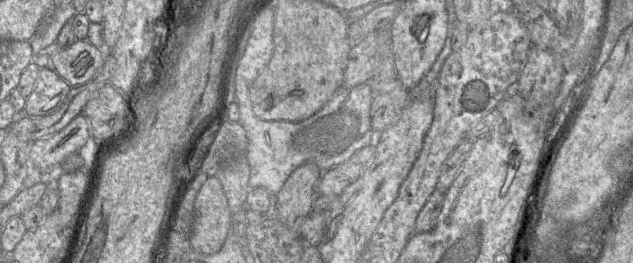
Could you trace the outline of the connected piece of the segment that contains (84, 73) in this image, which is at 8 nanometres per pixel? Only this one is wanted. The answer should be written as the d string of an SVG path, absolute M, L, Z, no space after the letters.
M77 39L67 48L56 45L50 50L51 67L71 87L83 85L92 80L104 65L105 58L87 40Z

